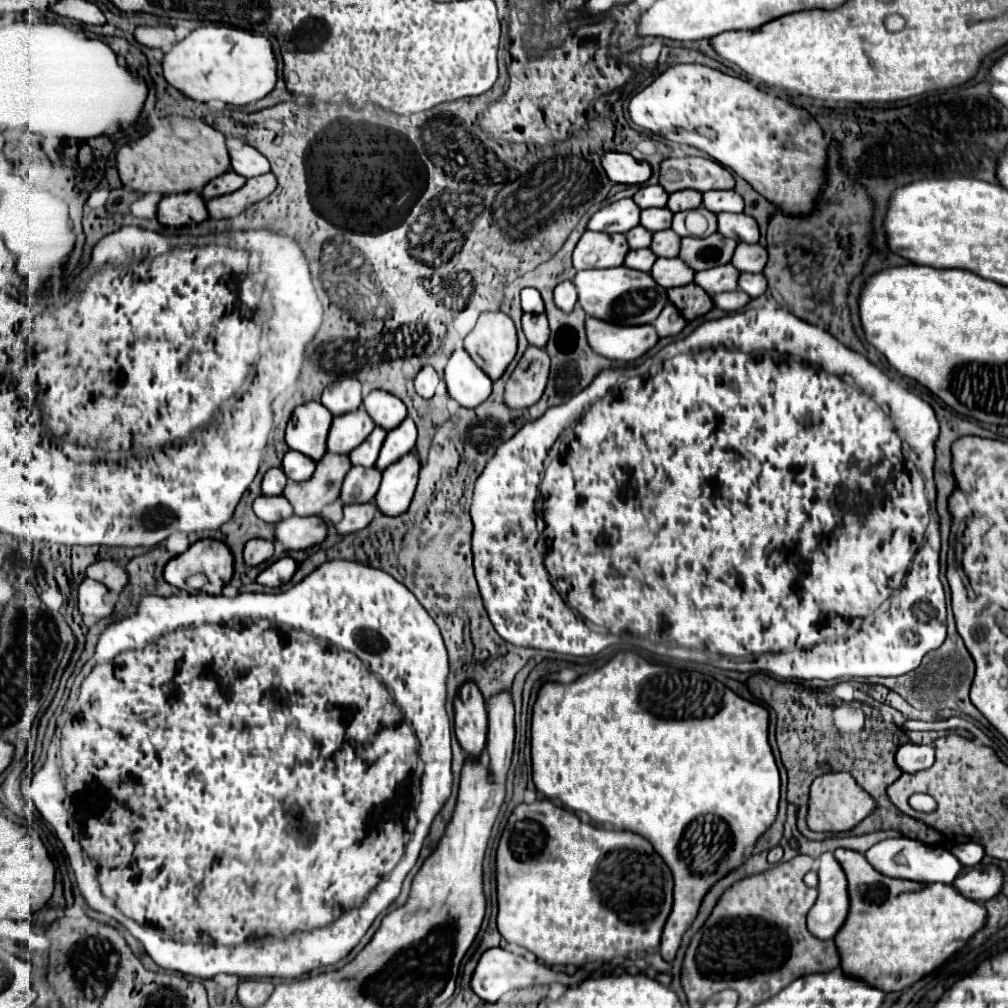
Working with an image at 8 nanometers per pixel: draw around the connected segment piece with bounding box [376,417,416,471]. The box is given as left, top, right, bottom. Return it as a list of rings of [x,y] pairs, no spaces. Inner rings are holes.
[[[406,417],[396,429],[388,431],[384,445],[380,449],[380,457],[376,461],[378,471],[384,471],[388,465],[400,461],[404,455],[412,453],[416,447],[416,425],[410,417]]]

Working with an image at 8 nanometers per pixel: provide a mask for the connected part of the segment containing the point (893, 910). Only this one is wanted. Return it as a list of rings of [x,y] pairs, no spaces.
[[[836,849],[834,857],[842,865],[844,873],[850,879],[848,891],[850,891],[850,915],[844,923],[844,927],[834,937],[844,971],[850,971],[854,977],[862,977],[874,983],[874,987],[890,993],[890,991],[902,991],[904,987],[914,985],[924,975],[938,969],[946,959],[950,959],[954,953],[964,949],[968,941],[984,929],[988,921],[988,911],[982,903],[974,899],[966,899],[956,887],[946,883],[916,883],[916,881],[902,881],[884,877],[878,873],[872,865],[868,865],[864,855],[850,851],[850,849]]]

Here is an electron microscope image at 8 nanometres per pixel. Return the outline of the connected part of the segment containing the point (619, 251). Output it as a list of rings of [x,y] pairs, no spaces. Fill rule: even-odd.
[[[586,231],[574,249],[574,267],[578,271],[596,269],[596,267],[604,267],[604,269],[618,267],[622,265],[626,253],[628,253],[628,243],[624,235]]]

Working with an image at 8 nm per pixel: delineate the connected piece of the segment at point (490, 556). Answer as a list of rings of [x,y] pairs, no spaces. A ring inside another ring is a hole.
[[[748,309],[718,321],[704,321],[696,331],[672,342],[654,359],[636,369],[624,367],[601,371],[594,383],[582,393],[564,405],[550,407],[540,419],[526,423],[512,439],[498,447],[496,455],[476,481],[470,507],[473,567],[488,617],[496,633],[516,647],[554,651],[574,657],[596,655],[613,644],[614,637],[622,633],[637,633],[646,635],[646,641],[718,655],[724,661],[723,670],[772,673],[780,679],[844,681],[858,677],[898,677],[910,673],[920,665],[928,651],[938,649],[938,645],[946,639],[946,599],[940,581],[940,525],[934,485],[934,443],[938,439],[938,431],[938,417],[924,399],[896,385],[882,369],[860,353],[844,347],[828,331],[794,317],[784,309]],[[570,423],[576,423],[576,427],[562,439],[560,461],[550,463],[550,469],[546,469],[544,479],[541,479],[544,459],[548,457],[550,447]],[[898,437],[916,451],[918,471],[922,471],[922,477],[908,471],[908,457],[902,451],[902,441]],[[538,485],[544,499],[542,519],[546,523],[542,537],[546,535],[544,543],[548,543],[544,556],[536,551],[538,531],[534,503],[538,497]]]

